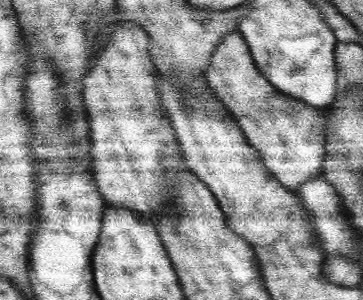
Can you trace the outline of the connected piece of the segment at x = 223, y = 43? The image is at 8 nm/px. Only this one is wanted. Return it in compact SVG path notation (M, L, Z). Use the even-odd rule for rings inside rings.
M236 30L224 35L207 65L208 85L240 126L245 141L260 154L273 179L294 192L322 174L327 118L318 107L284 95L272 87L254 64L244 36Z

